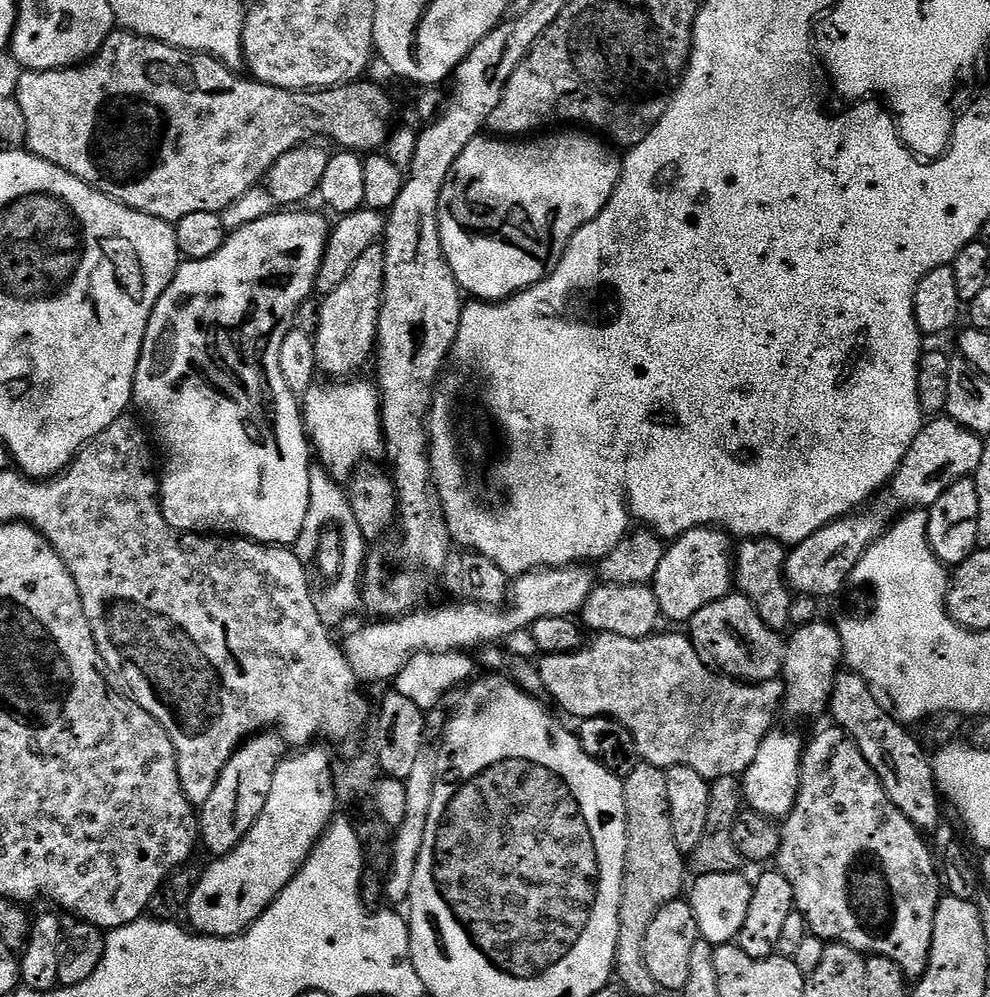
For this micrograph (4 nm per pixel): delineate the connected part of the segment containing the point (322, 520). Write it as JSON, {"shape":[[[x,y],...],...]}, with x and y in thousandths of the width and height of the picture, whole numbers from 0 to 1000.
{"shape":[[[357,380],[355,383],[320,383],[315,386],[312,393],[308,393],[305,398],[305,416],[307,427],[311,434],[314,448],[323,452],[323,461],[331,468],[331,473],[325,466],[316,464],[313,468],[313,508],[309,512],[309,524],[305,524],[305,536],[301,536],[297,553],[302,562],[315,564],[319,561],[319,550],[323,547],[323,539],[328,533],[336,528],[341,528],[343,536],[343,551],[345,552],[345,568],[343,575],[334,583],[335,586],[327,595],[322,595],[319,602],[321,616],[329,624],[335,622],[347,622],[356,613],[360,606],[366,602],[366,575],[368,564],[374,553],[373,543],[368,541],[366,532],[358,520],[356,507],[352,505],[352,494],[339,481],[351,482],[369,463],[376,463],[379,457],[387,458],[390,450],[388,448],[388,427],[384,424],[384,395],[379,384]]]}

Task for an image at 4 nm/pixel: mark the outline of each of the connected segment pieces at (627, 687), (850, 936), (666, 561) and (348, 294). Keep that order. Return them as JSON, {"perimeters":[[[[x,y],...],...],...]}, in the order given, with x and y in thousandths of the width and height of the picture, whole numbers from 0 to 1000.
{"perimeters":[[[[607,634],[581,654],[549,658],[543,669],[551,695],[555,699],[558,697],[559,704],[568,713],[581,720],[595,722],[601,718],[614,718],[632,728],[649,765],[672,772],[697,768],[697,772],[705,772],[705,776],[717,784],[730,778],[746,779],[760,767],[762,760],[766,760],[770,744],[781,733],[784,713],[789,713],[792,701],[791,685],[787,681],[769,686],[728,681],[705,660],[694,637],[667,637],[636,642]]],[[[837,728],[833,734],[826,735],[820,743],[818,741],[815,743],[812,759],[808,762],[808,787],[804,793],[804,803],[791,826],[792,831],[788,835],[788,856],[784,859],[783,870],[794,881],[794,885],[798,885],[798,893],[802,893],[803,914],[809,915],[814,921],[817,936],[833,945],[859,949],[872,955],[874,960],[899,961],[899,965],[907,965],[907,969],[918,984],[928,983],[939,961],[939,945],[943,941],[943,917],[947,913],[947,905],[952,898],[952,880],[943,862],[943,855],[937,852],[937,847],[933,844],[936,842],[929,831],[921,827],[919,820],[915,820],[915,816],[911,816],[911,812],[907,812],[907,808],[903,808],[903,804],[895,800],[895,792],[891,792],[891,784],[887,784],[887,776],[879,772],[875,760],[871,758],[871,752],[858,738],[853,737],[851,731]]],[[[702,530],[672,549],[665,576],[661,576],[657,587],[672,623],[694,627],[709,608],[717,608],[717,604],[725,604],[740,593],[741,558],[735,555],[735,545],[735,535],[726,530]]],[[[378,244],[361,263],[341,289],[323,301],[323,318],[319,342],[319,368],[331,379],[356,379],[371,361],[375,362],[380,347],[384,308],[388,302],[390,259],[388,250]]]]}

